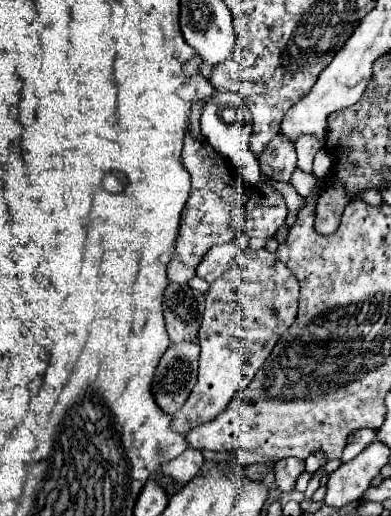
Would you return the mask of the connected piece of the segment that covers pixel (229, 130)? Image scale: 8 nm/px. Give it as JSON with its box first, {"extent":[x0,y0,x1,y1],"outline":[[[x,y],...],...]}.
{"extent":[201,92,261,185],"outline":[[[215,92],[201,108],[201,134],[203,138],[235,167],[240,170],[244,182],[256,185],[261,182],[261,170],[257,156],[249,150],[251,138],[251,112],[237,92]]]}

